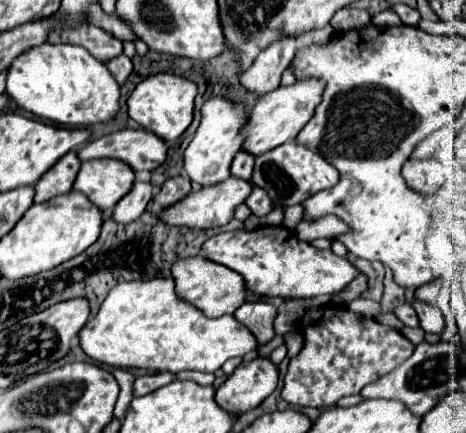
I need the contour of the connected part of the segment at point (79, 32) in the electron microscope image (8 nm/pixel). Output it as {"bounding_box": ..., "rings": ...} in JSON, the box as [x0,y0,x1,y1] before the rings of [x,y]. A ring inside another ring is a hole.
{"bounding_box":[47,25,123,63],"rings":[[[79,25],[77,29],[61,29],[61,31],[51,31],[49,35],[51,39],[47,39],[51,45],[57,43],[71,43],[71,45],[79,45],[85,47],[95,59],[99,59],[101,63],[107,63],[113,57],[119,57],[123,53],[123,45],[119,39],[115,39],[113,35],[109,35],[107,31],[99,31],[99,27],[93,25]]]}

